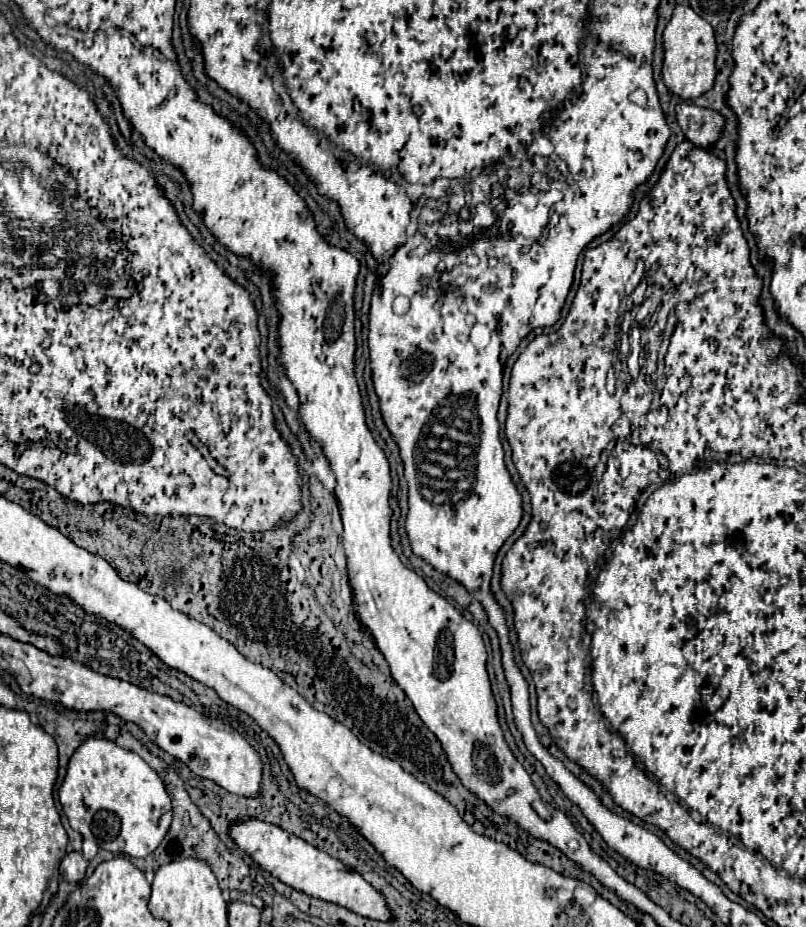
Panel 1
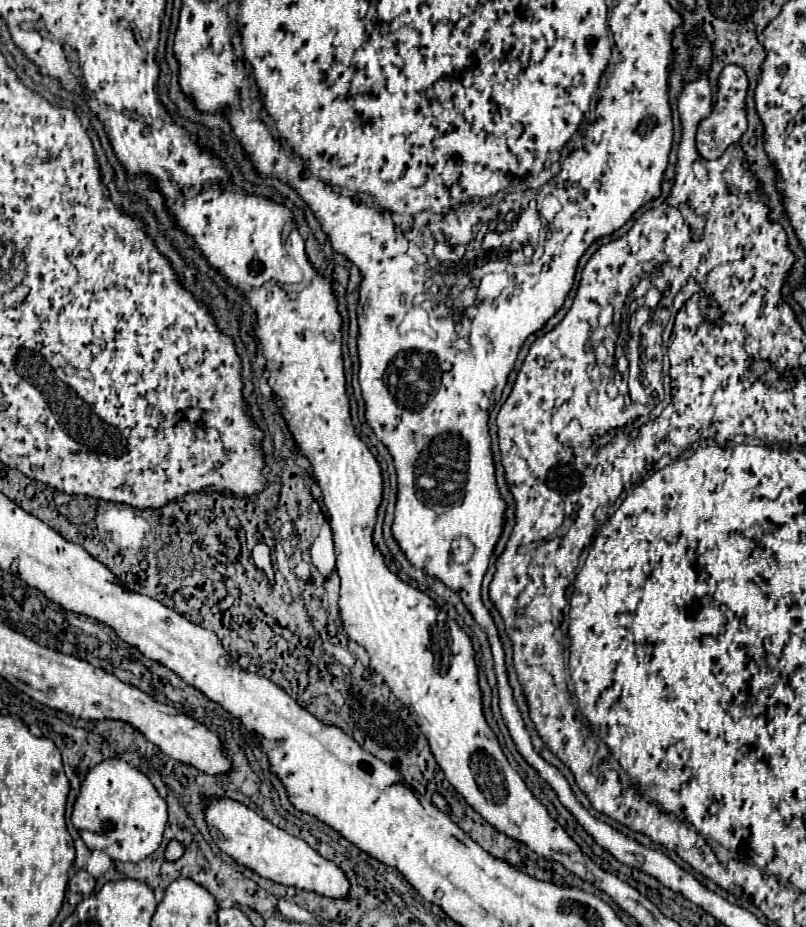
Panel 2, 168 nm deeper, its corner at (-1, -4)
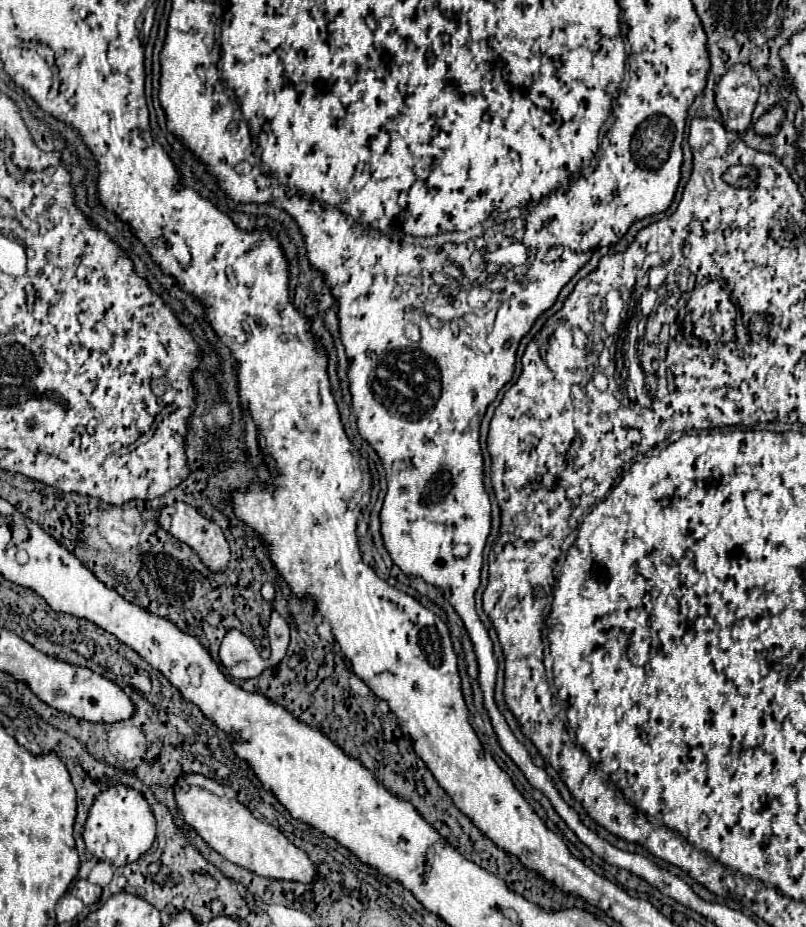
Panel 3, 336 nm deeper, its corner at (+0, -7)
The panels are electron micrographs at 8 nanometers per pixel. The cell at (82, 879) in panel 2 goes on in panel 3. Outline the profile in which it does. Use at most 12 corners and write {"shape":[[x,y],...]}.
{"shape":[[76,880],[72,894],[84,904],[100,900],[102,888]]}

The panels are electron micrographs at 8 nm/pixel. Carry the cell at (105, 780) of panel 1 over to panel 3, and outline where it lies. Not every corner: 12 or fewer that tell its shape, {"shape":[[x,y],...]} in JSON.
{"shape":[[114,784],[96,796],[82,838],[132,864],[152,848],[156,818],[142,792]]}

